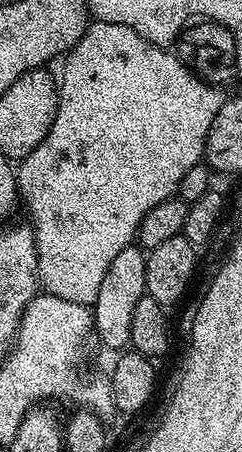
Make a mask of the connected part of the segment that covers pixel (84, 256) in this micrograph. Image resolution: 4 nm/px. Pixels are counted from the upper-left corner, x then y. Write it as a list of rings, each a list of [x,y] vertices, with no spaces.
[[[93,20],[89,24],[88,30],[82,35],[82,39],[78,39],[75,47],[68,50],[63,58],[64,74],[59,74],[58,77],[60,98],[56,108],[56,118],[46,139],[42,139],[42,143],[38,143],[38,147],[34,147],[34,151],[30,151],[30,155],[22,158],[16,169],[18,193],[23,204],[25,201],[29,211],[32,212],[30,217],[32,228],[40,225],[40,233],[48,233],[48,249],[52,249],[52,253],[60,253],[60,257],[52,257],[52,261],[64,261],[64,273],[72,273],[72,299],[70,303],[82,303],[89,307],[95,305],[98,299],[98,287],[102,287],[102,279],[106,279],[106,271],[110,271],[110,263],[114,263],[118,251],[122,251],[137,240],[140,224],[146,211],[150,211],[150,207],[167,201],[169,197],[173,196],[180,188],[182,175],[186,175],[186,171],[190,171],[190,167],[201,164],[204,157],[204,144],[210,135],[214,115],[218,115],[218,111],[224,106],[226,93],[220,90],[223,88],[197,77],[175,52],[168,52],[172,51],[163,45],[155,45],[142,39],[142,35],[138,35],[138,31],[134,31],[122,23]]]

